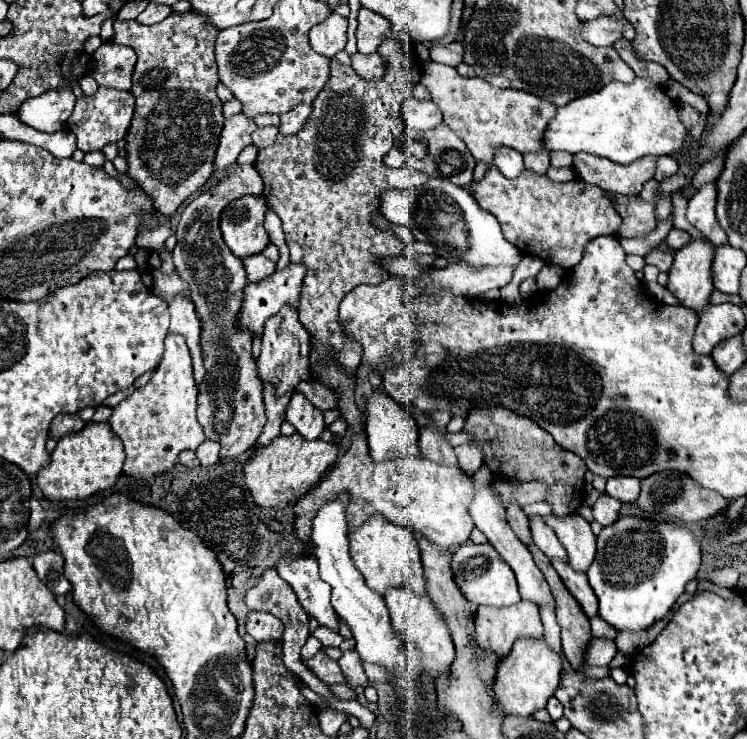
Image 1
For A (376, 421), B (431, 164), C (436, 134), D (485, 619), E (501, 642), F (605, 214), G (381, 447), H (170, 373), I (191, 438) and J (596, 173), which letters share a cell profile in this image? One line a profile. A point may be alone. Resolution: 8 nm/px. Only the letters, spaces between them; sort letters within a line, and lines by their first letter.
A G
B C
D E
F
H I
J

